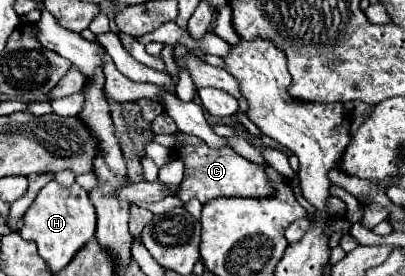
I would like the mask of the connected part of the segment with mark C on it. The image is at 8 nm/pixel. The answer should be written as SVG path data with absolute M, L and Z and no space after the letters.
M177 132L177 144L173 148L175 158L179 158L185 164L185 178L179 184L177 198L181 202L189 202L191 198L197 198L201 204L217 198L217 196L269 196L271 184L267 180L267 174L261 166L249 162L247 158L239 156L231 148L207 148L203 140L195 136L187 136L185 132Z

